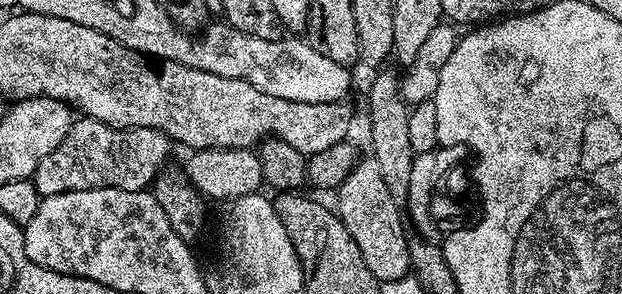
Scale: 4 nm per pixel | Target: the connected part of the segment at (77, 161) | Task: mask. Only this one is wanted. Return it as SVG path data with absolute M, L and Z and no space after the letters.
M81 116L73 120L66 139L38 163L30 179L41 198L87 189L147 190L158 173L156 160L167 153L168 145L169 137L157 129L114 129L92 117Z

